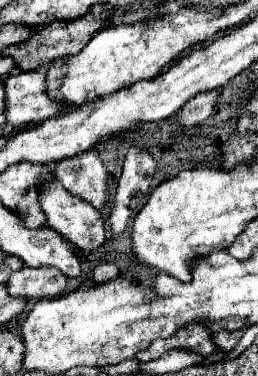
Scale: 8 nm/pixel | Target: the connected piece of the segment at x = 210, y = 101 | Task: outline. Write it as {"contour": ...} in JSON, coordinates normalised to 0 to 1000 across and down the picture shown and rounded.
{"contour":[[[853,237],[837,242],[791,242],[775,253],[752,253],[690,301],[690,327],[705,338],[744,338],[744,332],[767,332],[783,322],[798,322],[822,301],[829,301],[829,285],[853,263]]]}

